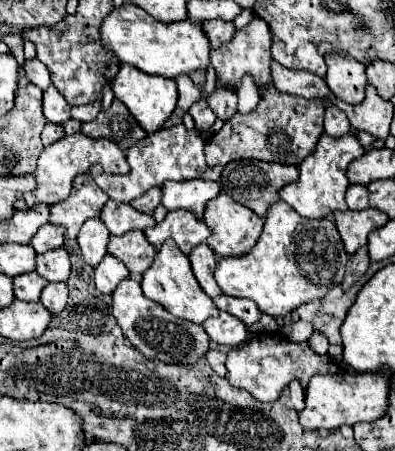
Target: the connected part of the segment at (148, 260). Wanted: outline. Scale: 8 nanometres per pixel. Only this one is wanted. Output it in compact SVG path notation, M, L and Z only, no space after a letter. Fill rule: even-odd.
M133 230L123 236L111 236L107 252L121 260L133 276L141 276L153 264L157 248L145 240L141 230Z

